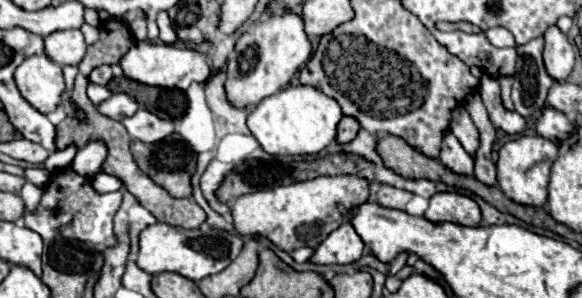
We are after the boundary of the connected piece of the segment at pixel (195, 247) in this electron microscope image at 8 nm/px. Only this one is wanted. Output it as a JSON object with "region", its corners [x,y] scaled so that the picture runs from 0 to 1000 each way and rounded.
{"region":[[[263,752],[253,758],[239,792],[239,859],[235,893],[253,919],[277,919],[277,913],[301,913],[332,946],[373,919],[387,906],[414,846],[418,812],[407,785],[393,785],[387,772],[369,772],[359,758],[345,758],[338,772],[314,772],[290,752]]]}

